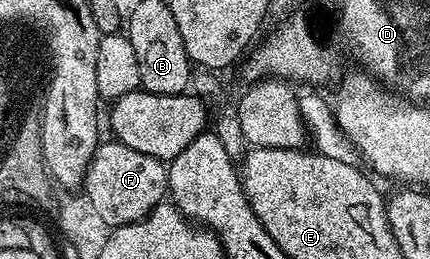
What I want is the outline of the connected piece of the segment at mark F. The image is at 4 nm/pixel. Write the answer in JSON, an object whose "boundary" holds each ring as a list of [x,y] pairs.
{"boundary":[[[117,142],[99,143],[96,154],[86,171],[84,193],[93,208],[112,229],[144,219],[168,192],[168,168],[152,154],[140,154],[132,146]]]}

